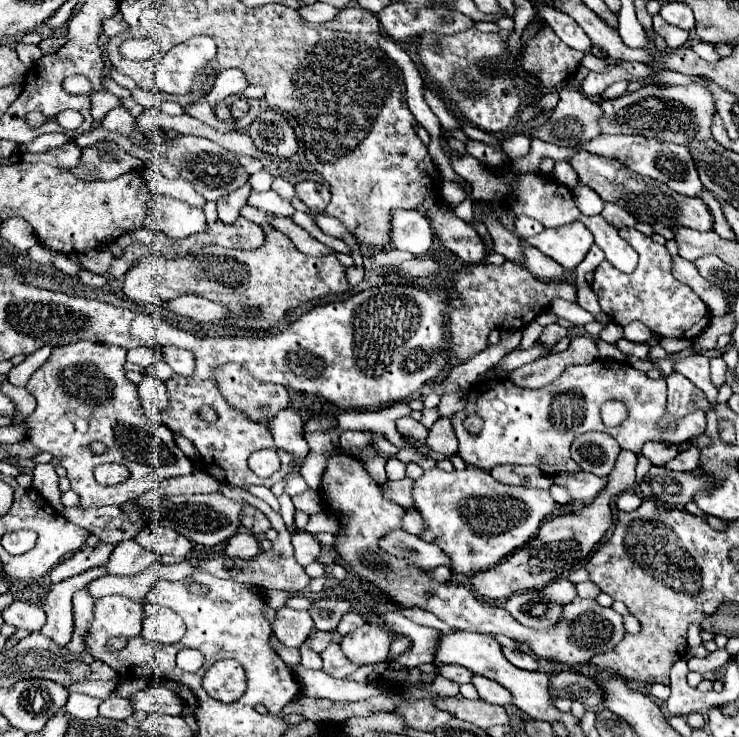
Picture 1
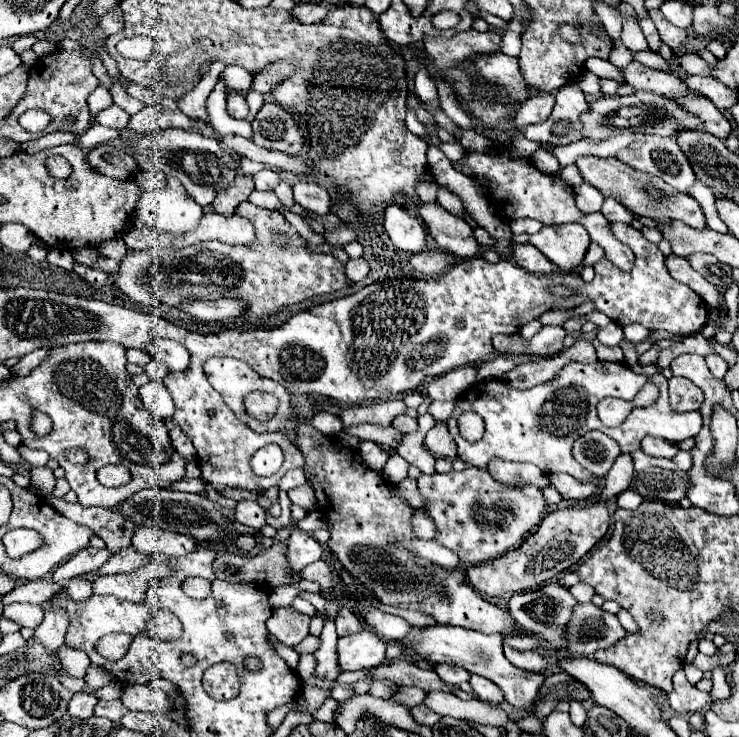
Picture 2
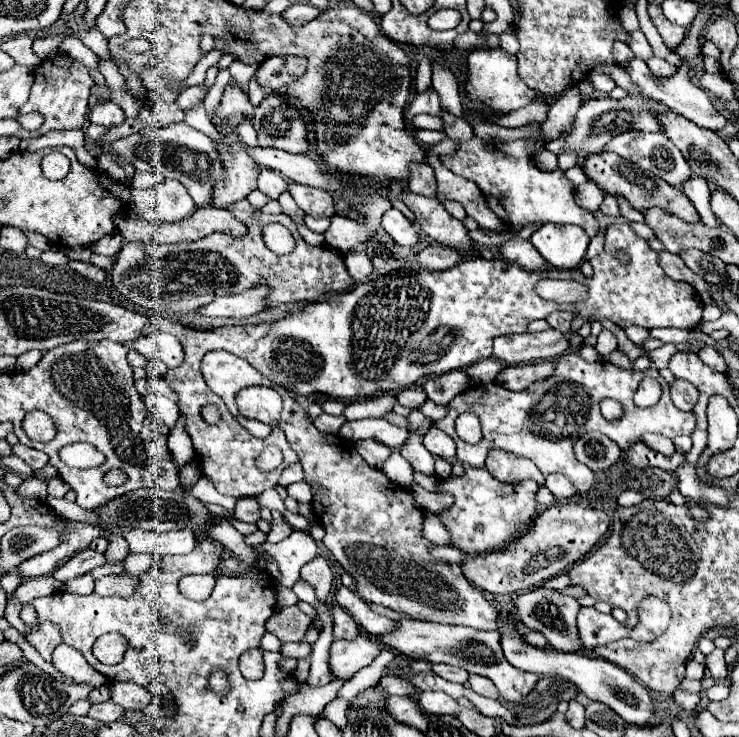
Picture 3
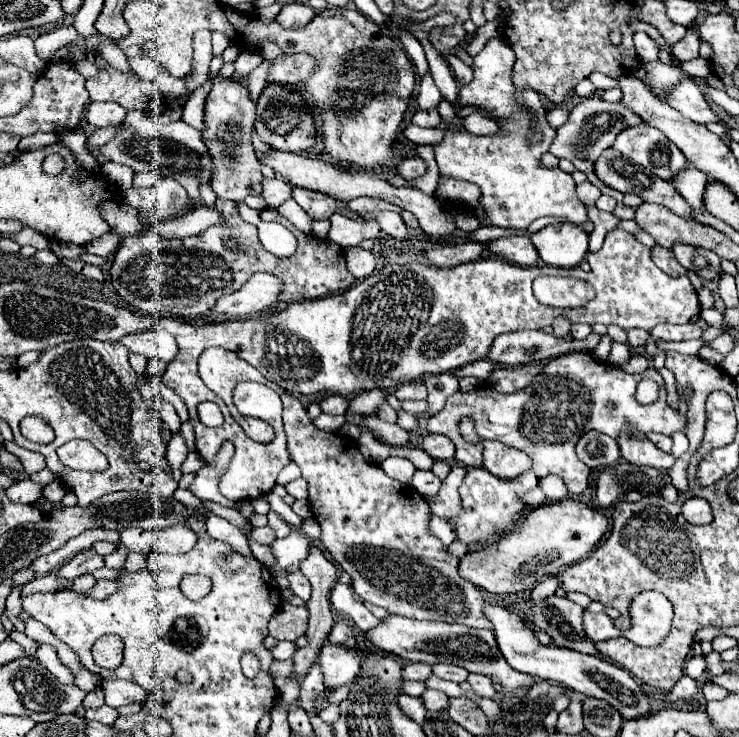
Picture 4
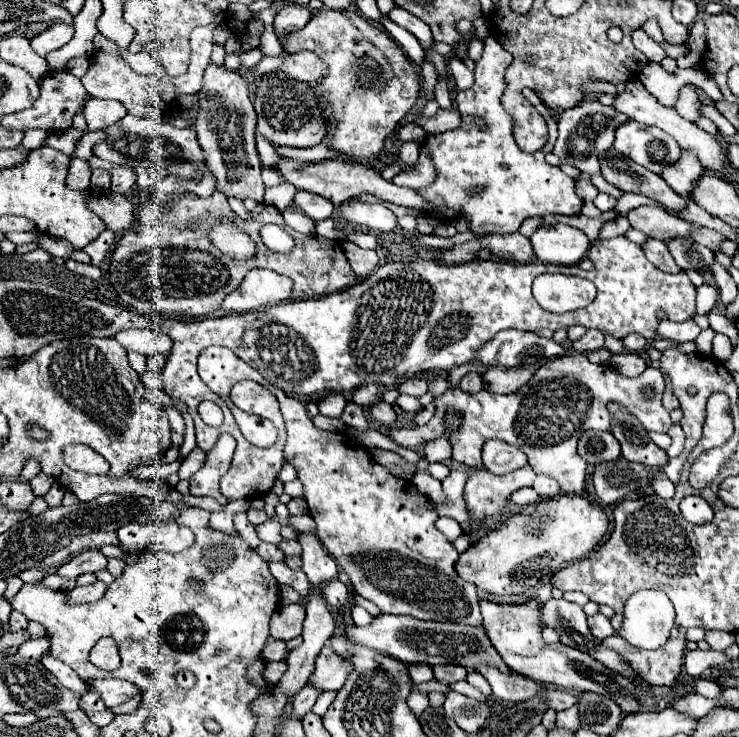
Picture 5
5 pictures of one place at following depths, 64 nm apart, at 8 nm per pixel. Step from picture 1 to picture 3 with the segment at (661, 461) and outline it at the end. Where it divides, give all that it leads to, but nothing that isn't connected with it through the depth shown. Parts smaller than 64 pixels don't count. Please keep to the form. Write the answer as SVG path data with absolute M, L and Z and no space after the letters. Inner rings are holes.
M644 434L642 440L648 442L652 450L662 452L662 454L666 454L666 456L672 456L672 454L676 452L672 440L670 440L670 438L664 438L664 436L660 436L660 434Z

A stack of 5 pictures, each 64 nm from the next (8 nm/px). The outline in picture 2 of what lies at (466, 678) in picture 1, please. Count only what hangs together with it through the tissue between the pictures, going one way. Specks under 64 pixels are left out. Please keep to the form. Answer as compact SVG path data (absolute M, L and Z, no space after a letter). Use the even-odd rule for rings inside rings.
M438 664L434 666L434 672L448 684L462 684L466 680L470 680L470 674L464 670L464 668L456 668L456 666L450 666L450 664Z

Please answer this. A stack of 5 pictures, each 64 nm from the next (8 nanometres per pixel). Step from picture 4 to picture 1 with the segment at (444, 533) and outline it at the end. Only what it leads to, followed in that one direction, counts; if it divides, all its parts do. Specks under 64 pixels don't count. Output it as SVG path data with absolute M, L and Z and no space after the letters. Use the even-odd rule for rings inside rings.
M412 508L412 510L408 510L406 514L404 514L404 518L402 518L402 528L406 530L406 532L410 532L410 534L416 534L416 536L422 536L420 532L424 530L424 522L422 522L424 518L422 516L418 516L418 512L416 512L416 508Z

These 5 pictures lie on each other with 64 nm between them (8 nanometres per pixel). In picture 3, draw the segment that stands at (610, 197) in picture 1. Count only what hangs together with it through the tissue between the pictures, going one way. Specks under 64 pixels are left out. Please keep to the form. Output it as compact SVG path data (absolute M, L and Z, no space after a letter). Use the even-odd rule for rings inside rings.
M604 152L604 154L596 154L596 156L588 156L586 164L584 164L584 172L590 180L594 180L602 190L610 192L610 194L622 194L636 210L642 208L652 208L652 206L660 206L666 212L686 220L686 222L700 222L700 216L696 212L696 208L692 206L692 202L674 186L670 186L664 180L658 180L656 176L652 176L650 172L640 170L636 164L616 156L614 152Z

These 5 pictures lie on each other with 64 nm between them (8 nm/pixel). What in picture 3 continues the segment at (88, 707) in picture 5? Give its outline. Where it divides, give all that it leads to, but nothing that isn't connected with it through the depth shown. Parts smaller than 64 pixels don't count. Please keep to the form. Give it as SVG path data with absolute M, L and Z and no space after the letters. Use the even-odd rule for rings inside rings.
M102 684L100 688L94 688L88 696L90 704L96 704L96 702L106 702L110 700L110 684Z

